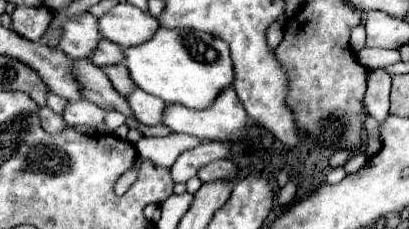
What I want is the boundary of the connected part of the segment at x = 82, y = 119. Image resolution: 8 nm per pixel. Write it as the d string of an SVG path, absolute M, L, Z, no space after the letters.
M78 99L78 101L68 101L62 117L64 121L74 127L74 125L94 125L98 127L98 131L104 131L104 109L100 109L98 105L86 101L86 99Z

